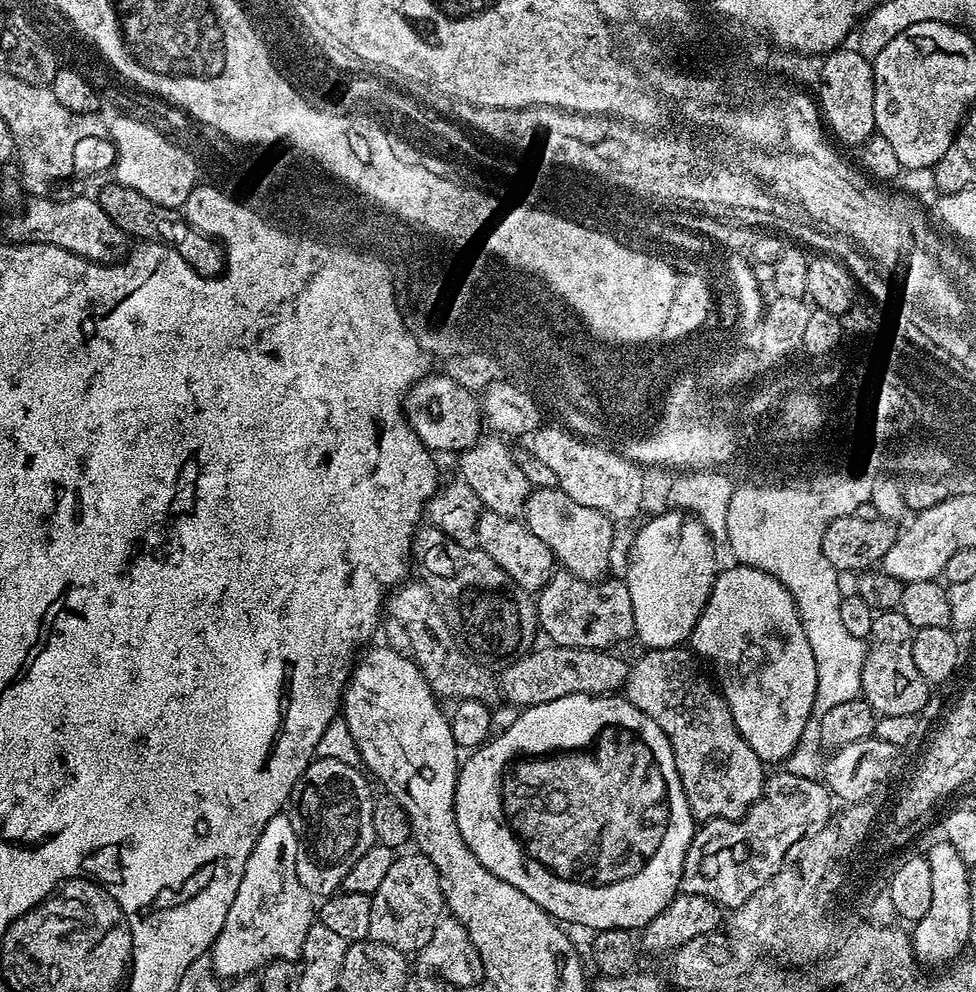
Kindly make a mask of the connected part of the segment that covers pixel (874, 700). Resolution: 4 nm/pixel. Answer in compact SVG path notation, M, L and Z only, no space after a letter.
M898 610L876 612L870 643L864 653L860 683L863 699L868 701L873 713L880 716L916 716L923 713L930 703L930 686L922 678L922 674L918 674L918 666L914 666L913 635L914 629L910 622L906 622L906 618Z

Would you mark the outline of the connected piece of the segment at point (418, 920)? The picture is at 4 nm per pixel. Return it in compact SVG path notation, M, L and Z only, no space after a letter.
M419 850L413 853L413 856L397 855L386 878L382 878L376 891L371 893L371 939L394 946L394 950L405 954L418 954L424 949L446 912L440 872L429 856Z

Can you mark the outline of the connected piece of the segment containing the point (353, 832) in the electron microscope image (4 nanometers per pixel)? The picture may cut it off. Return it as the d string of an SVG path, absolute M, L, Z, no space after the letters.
M334 758L313 759L292 787L290 797L290 815L294 834L298 838L298 882L306 886L306 890L314 898L327 898L343 885L346 874L350 874L350 866L366 854L376 843L374 834L374 791L368 785L369 777L360 768L352 768L346 762L338 762Z

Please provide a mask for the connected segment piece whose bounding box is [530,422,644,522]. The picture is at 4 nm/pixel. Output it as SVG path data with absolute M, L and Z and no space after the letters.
M548 422L532 433L530 452L538 462L554 470L559 488L570 494L574 502L582 502L582 506L590 506L614 522L634 519L644 504L644 472L641 466L628 461L619 451L603 448L600 442L589 442L574 431L557 427Z

